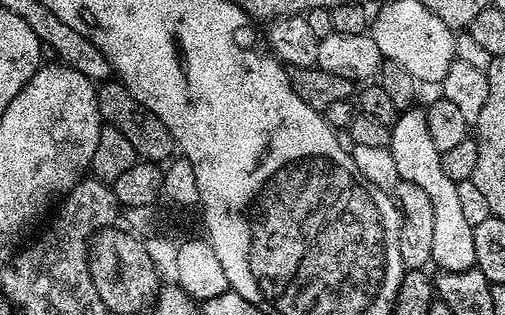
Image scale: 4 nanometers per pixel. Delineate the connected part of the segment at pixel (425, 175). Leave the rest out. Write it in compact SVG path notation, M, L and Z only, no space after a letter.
M411 107L399 112L398 121L390 131L388 146L392 159L396 159L396 171L401 180L416 183L432 199L436 211L436 236L432 239L433 264L439 265L439 270L447 273L463 273L466 269L475 268L476 243L474 242L474 227L464 219L463 208L460 207L460 196L457 190L458 182L453 181L445 170L442 162L443 150L432 143L432 135L426 122L425 108Z

